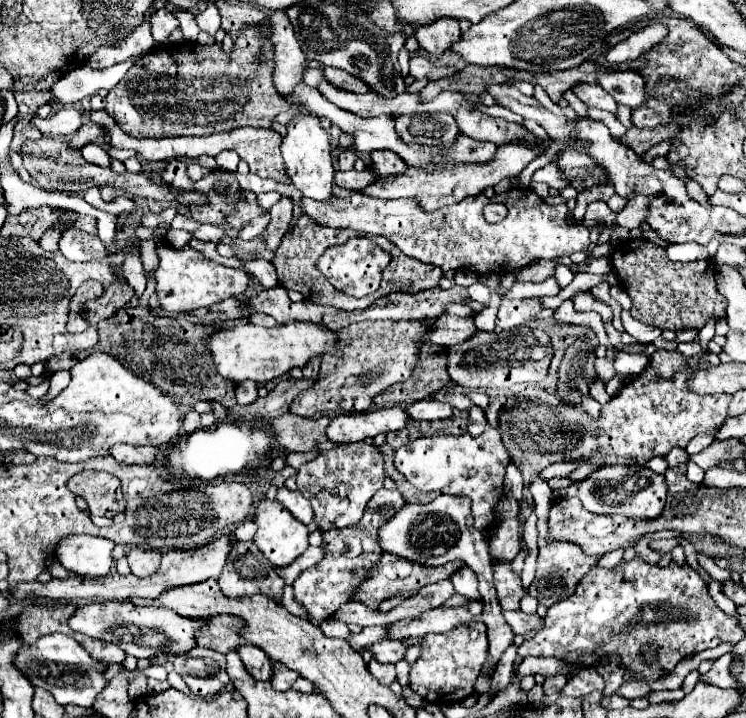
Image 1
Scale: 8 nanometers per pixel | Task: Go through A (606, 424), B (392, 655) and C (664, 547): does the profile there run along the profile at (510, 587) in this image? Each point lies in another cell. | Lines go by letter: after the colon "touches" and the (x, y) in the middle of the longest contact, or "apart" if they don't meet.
A: touches (522, 584)
B: apart
C: apart

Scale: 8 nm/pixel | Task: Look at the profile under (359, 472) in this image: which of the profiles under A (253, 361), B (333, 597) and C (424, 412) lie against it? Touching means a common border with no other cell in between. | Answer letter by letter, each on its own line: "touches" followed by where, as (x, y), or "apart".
A: apart
B: touches (358, 520)
C: apart

